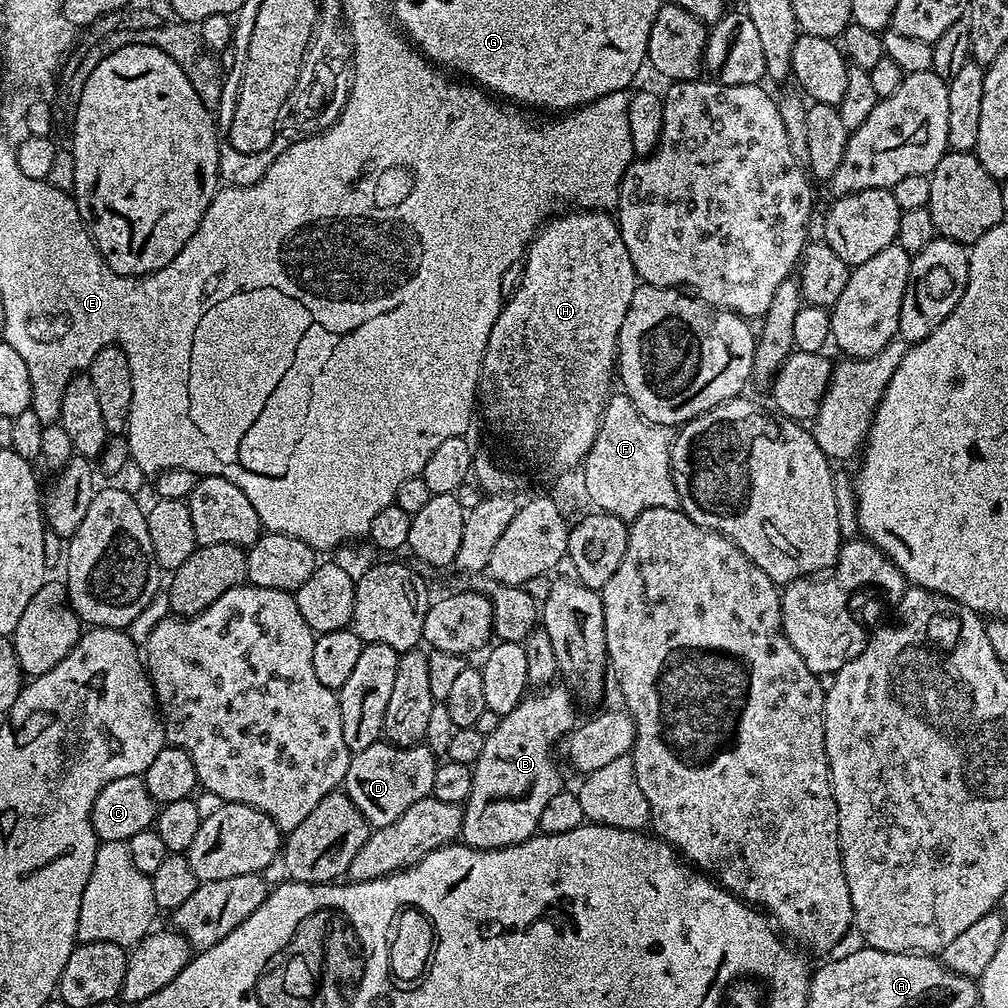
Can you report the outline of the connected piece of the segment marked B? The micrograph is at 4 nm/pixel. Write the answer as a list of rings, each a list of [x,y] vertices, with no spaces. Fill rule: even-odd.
[[[548,686],[537,692],[540,692],[537,696],[525,695],[520,704],[510,710],[510,714],[500,717],[497,729],[484,738],[482,754],[478,754],[475,764],[471,765],[472,789],[463,805],[464,821],[459,835],[459,839],[470,848],[484,851],[505,848],[526,842],[531,836],[537,835],[546,802],[550,802],[550,798],[554,798],[554,794],[565,787],[560,768],[556,765],[554,749],[563,737],[577,727],[577,705],[563,686]]]

